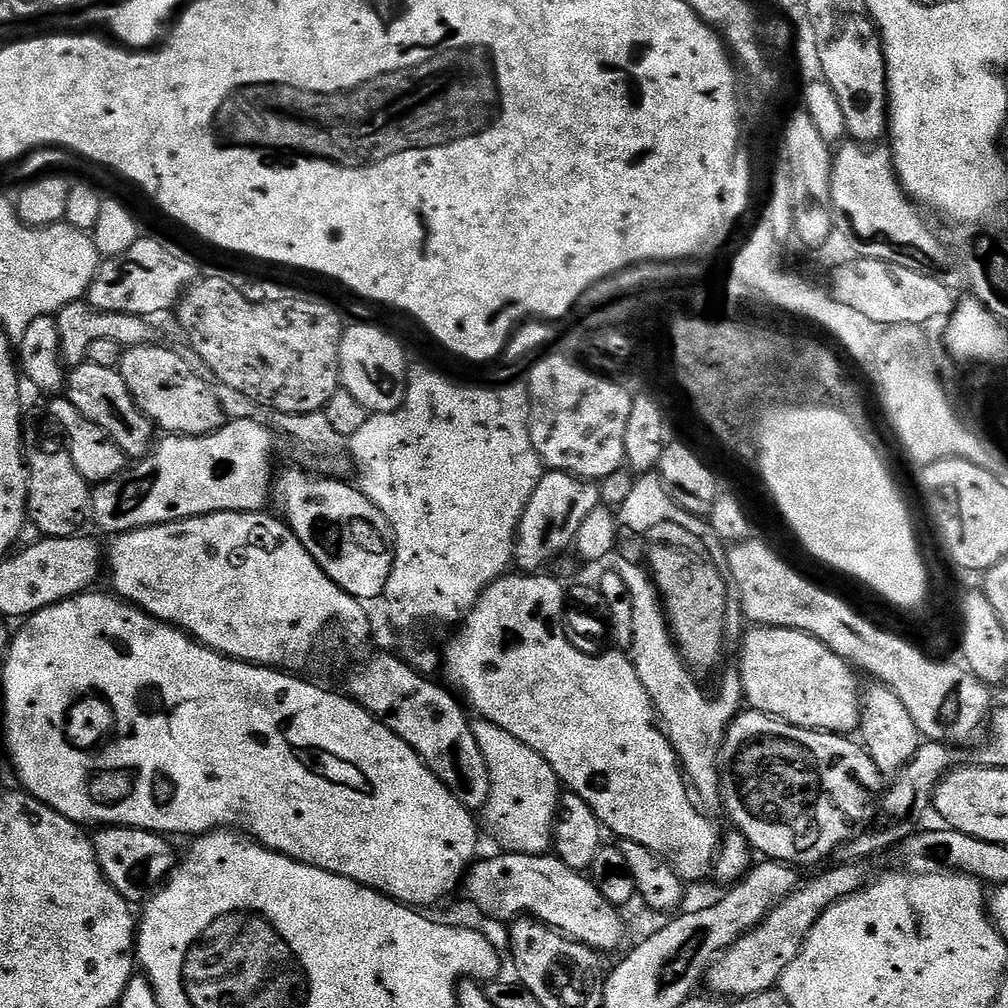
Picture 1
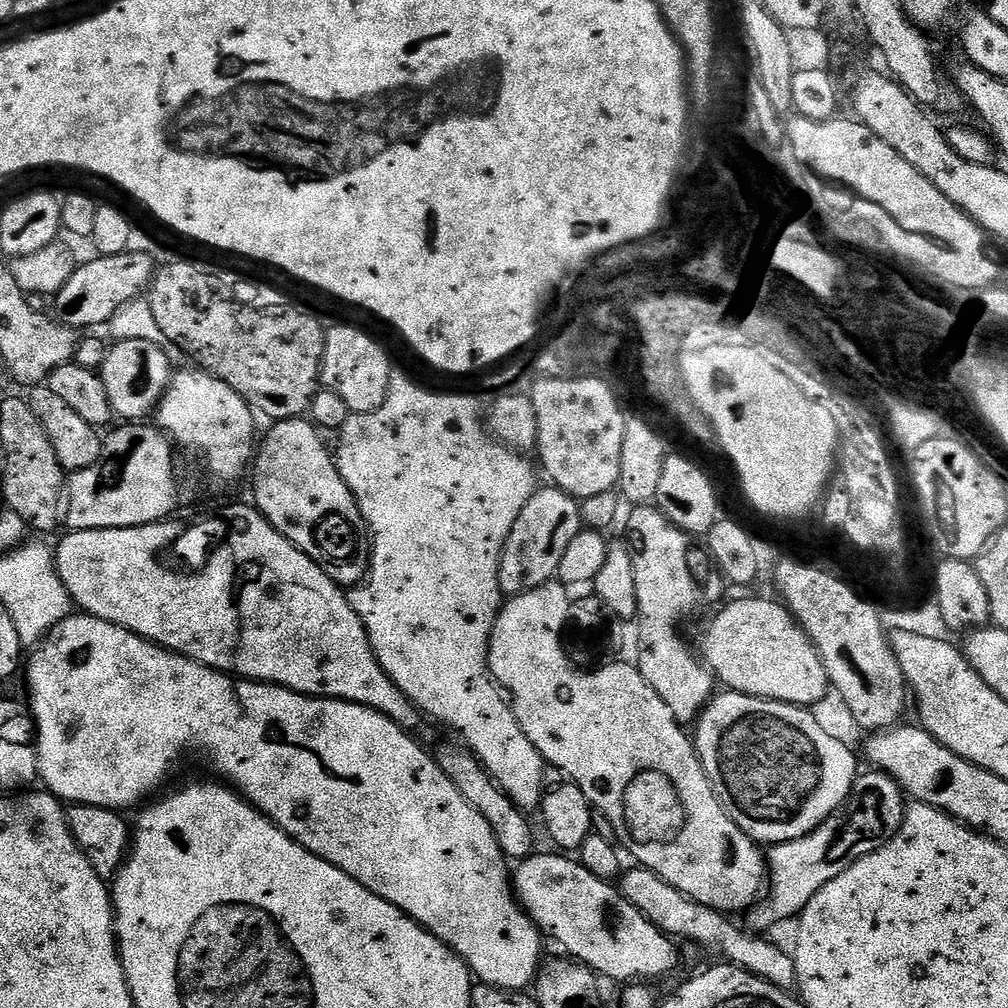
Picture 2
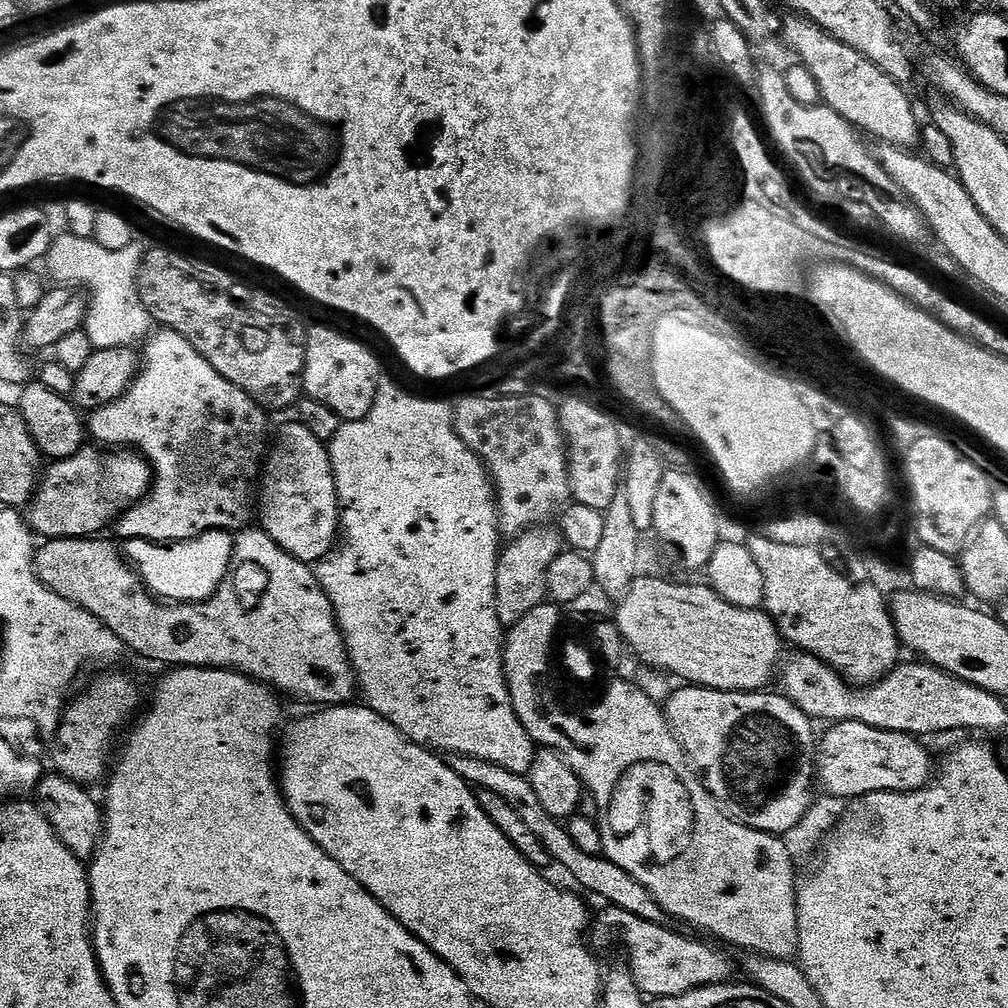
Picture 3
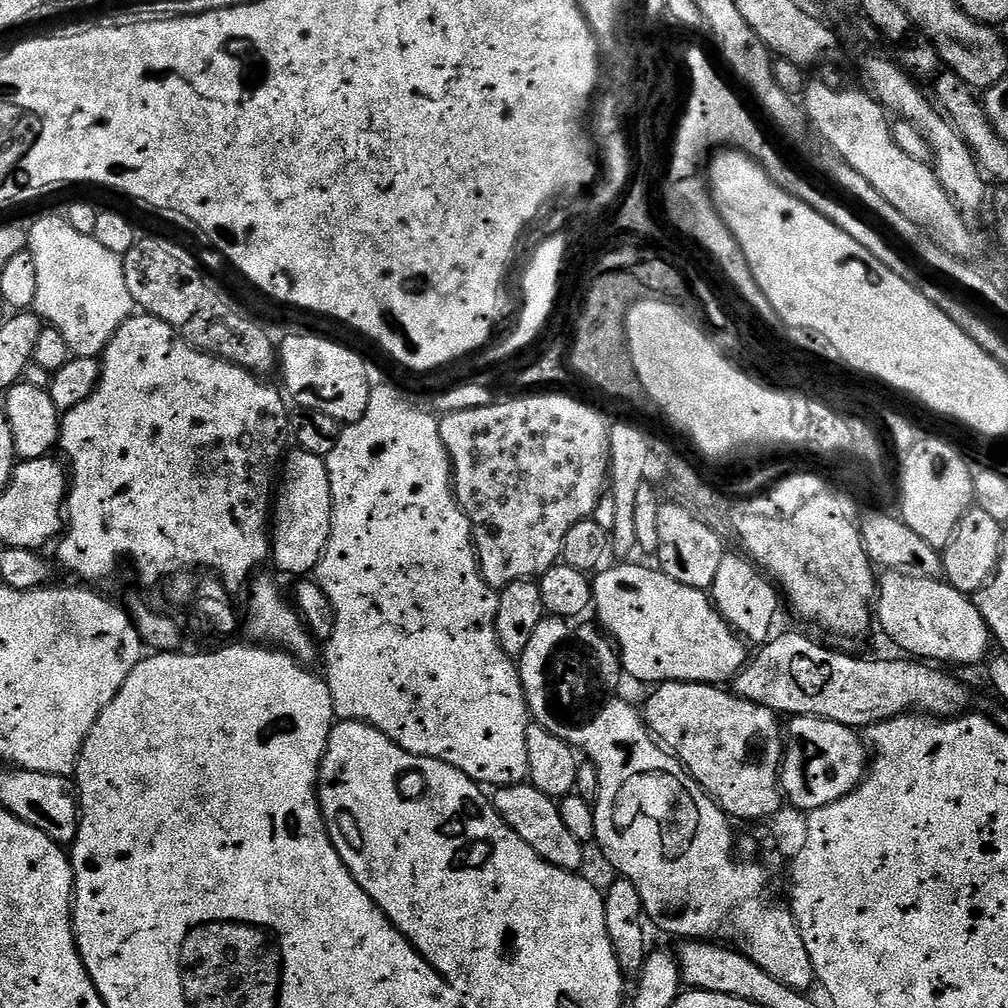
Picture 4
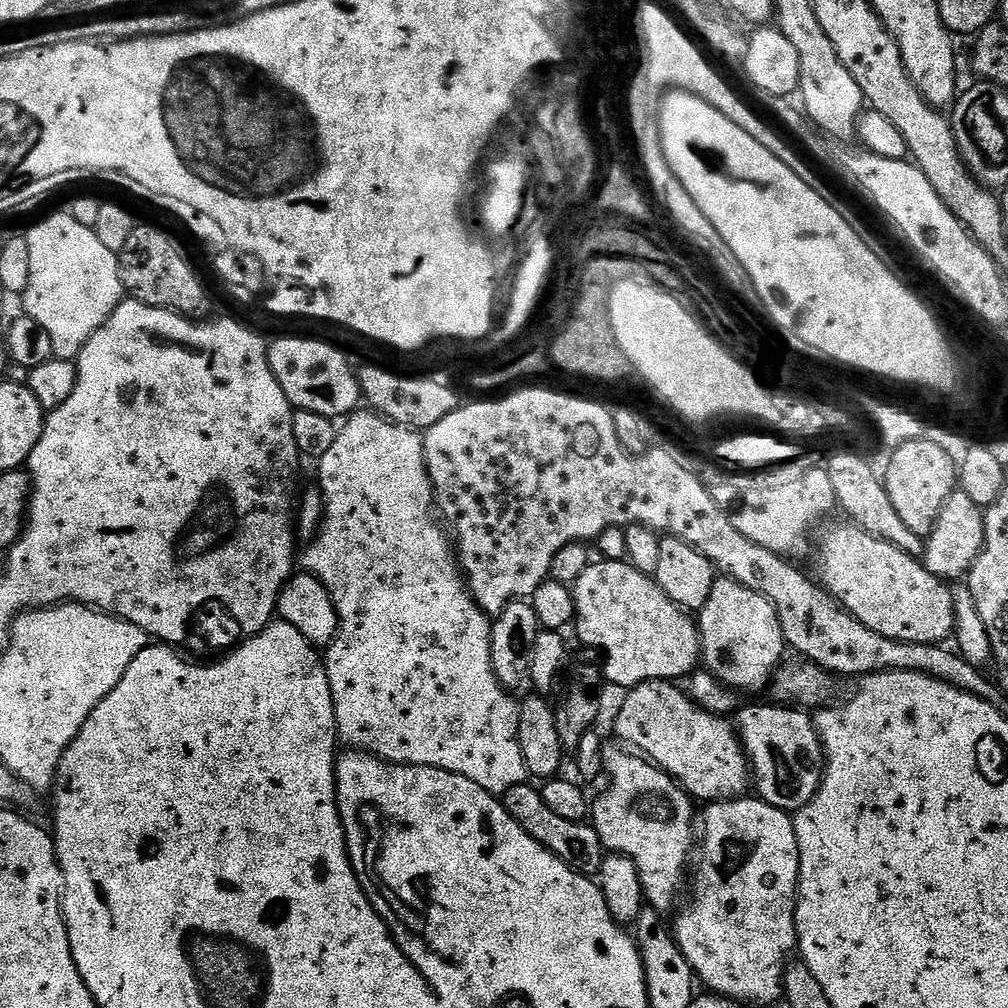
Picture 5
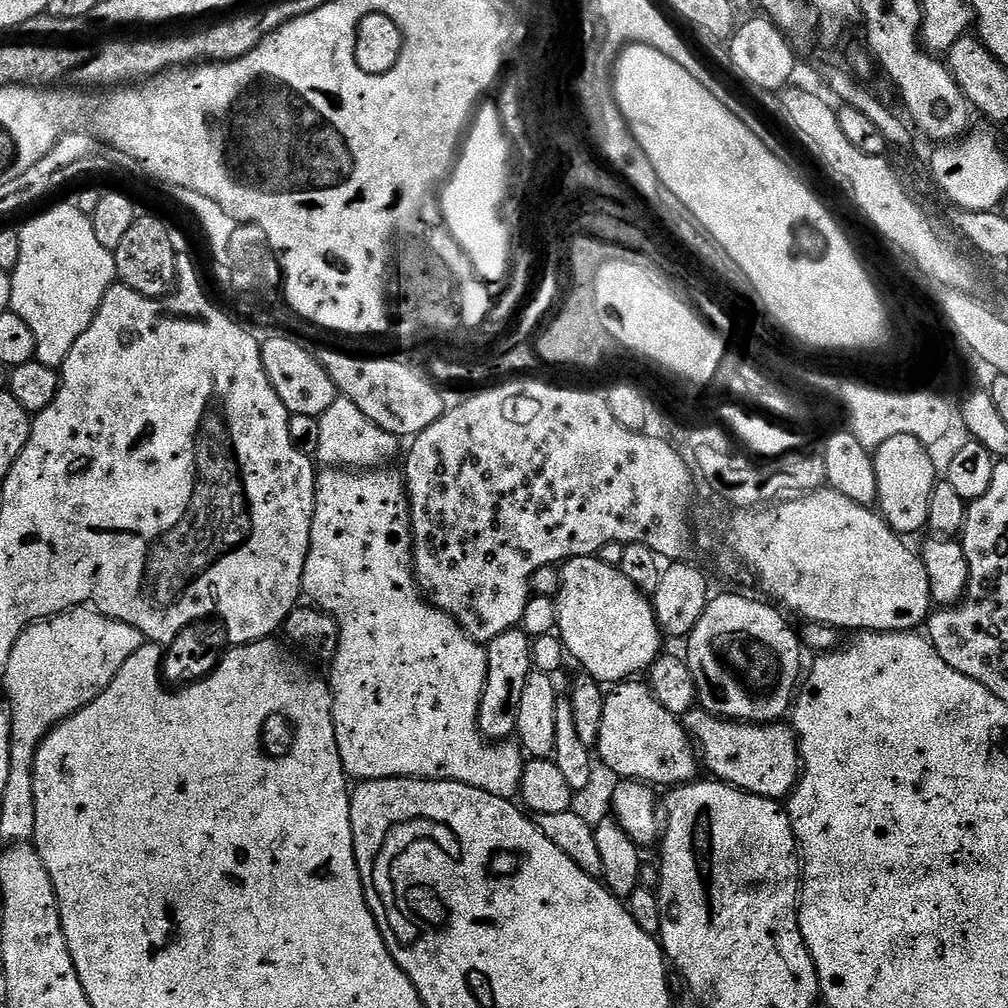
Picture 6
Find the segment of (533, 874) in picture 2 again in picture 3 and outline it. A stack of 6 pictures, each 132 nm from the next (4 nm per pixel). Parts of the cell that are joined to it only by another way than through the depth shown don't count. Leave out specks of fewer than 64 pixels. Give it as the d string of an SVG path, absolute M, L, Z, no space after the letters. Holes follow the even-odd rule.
M608 906L603 910L605 912L597 920L595 917L591 925L591 943L597 949L620 943L628 955L626 963L634 974L634 982L638 982L645 997L681 996L695 988L727 984L733 979L731 962L718 949L700 940L691 940L680 932L671 932L664 924L646 922L634 914L626 914L621 908Z

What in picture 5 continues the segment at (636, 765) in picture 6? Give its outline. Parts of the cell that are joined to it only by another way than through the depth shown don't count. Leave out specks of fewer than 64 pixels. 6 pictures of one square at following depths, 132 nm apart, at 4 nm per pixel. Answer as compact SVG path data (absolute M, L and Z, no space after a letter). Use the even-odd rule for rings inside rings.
M644 680L634 688L627 689L620 713L616 716L616 732L628 744L633 744L657 768L667 772L693 801L723 802L739 800L750 788L750 765L748 754L740 743L733 725L723 716L715 716L695 704L683 687L670 680Z

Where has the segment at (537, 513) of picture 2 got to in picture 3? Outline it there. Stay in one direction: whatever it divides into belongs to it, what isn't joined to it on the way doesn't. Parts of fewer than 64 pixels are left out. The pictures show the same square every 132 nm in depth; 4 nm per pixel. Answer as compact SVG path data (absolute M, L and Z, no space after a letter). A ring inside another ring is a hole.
M555 527L531 528L515 537L512 544L503 549L496 564L496 613L505 629L512 629L530 610L542 606L548 595L548 571L550 562L562 551L562 536Z

